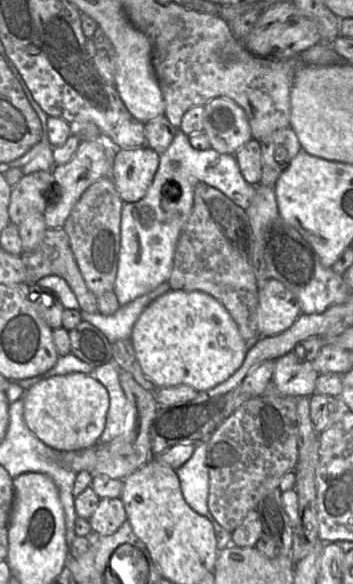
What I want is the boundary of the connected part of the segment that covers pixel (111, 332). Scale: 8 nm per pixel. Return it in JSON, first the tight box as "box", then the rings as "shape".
{"box":[81,282,170,344],"shape":[[[167,282],[160,284],[154,290],[134,299],[133,301],[119,306],[112,315],[102,315],[99,312],[90,314],[81,312],[82,320],[99,329],[110,344],[121,339],[130,339],[133,326],[144,309],[156,298],[170,291]]]}

